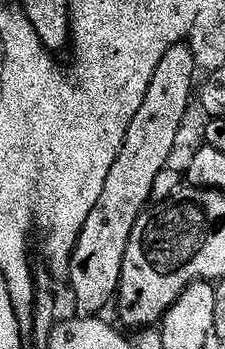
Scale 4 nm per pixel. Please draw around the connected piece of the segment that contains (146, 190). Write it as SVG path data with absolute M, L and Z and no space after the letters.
M182 42L174 46L171 50L167 50L167 54L163 54L163 62L159 62L159 66L155 66L155 78L151 78L151 86L147 86L147 98L143 98L143 106L139 106L139 114L135 114L135 118L131 122L131 126L127 130L127 138L123 142L123 146L119 150L119 154L115 158L115 166L111 166L111 174L107 174L107 183L103 185L103 194L99 194L99 202L95 202L95 210L91 210L91 214L87 214L87 222L83 226L83 230L77 239L77 245L73 251L73 257L69 263L69 271L67 279L73 287L73 300L77 303L77 312L83 316L97 316L105 307L114 303L117 287L121 285L121 271L123 270L123 254L127 254L127 242L131 238L131 230L135 230L135 222L141 217L142 212L146 211L147 205L150 203L151 186L155 186L155 178L159 178L159 174L164 168L168 168L168 159L171 158L172 146L175 145L175 138L178 137L179 126L182 125L183 116L187 112L189 105L194 103L195 88L193 92L193 83L197 80L199 67L195 60L195 54L189 48L188 43Z

